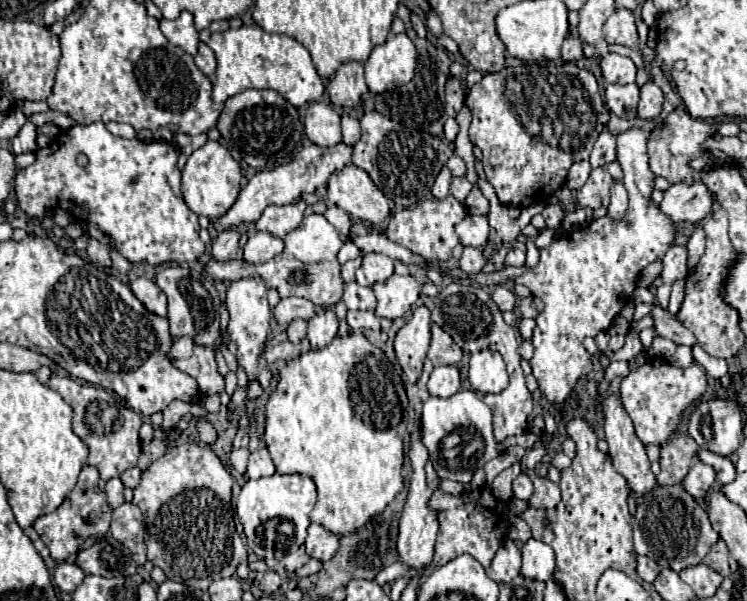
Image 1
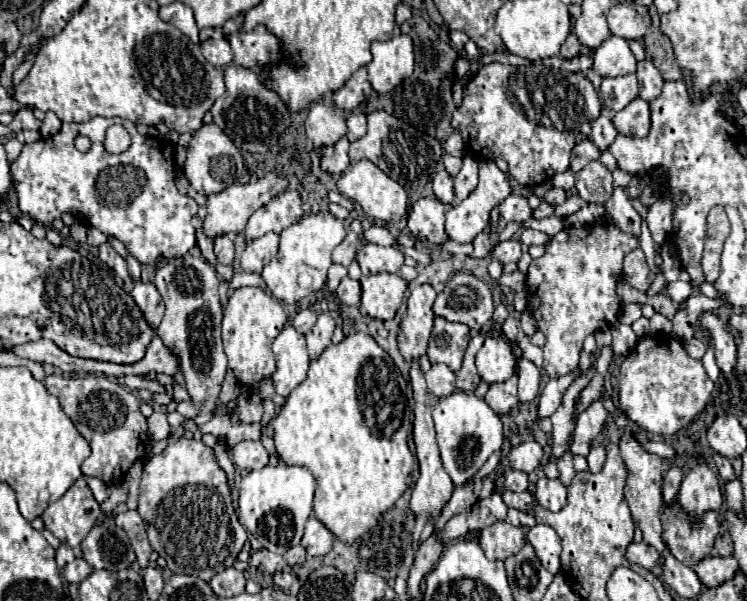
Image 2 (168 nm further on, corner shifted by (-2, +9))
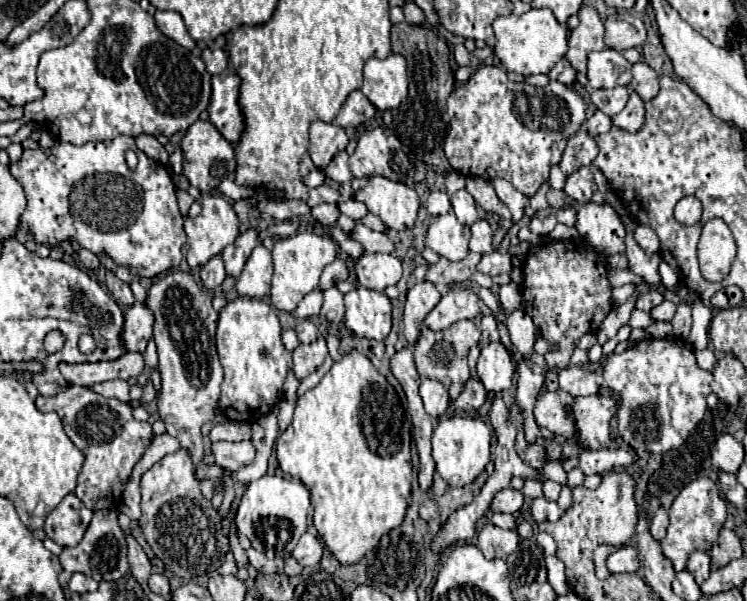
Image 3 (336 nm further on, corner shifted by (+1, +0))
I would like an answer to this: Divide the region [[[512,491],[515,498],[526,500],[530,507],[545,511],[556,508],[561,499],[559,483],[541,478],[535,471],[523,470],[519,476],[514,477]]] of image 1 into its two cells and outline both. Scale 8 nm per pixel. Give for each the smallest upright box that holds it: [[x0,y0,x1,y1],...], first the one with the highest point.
[[512,470,534,500],[527,471,561,511]]

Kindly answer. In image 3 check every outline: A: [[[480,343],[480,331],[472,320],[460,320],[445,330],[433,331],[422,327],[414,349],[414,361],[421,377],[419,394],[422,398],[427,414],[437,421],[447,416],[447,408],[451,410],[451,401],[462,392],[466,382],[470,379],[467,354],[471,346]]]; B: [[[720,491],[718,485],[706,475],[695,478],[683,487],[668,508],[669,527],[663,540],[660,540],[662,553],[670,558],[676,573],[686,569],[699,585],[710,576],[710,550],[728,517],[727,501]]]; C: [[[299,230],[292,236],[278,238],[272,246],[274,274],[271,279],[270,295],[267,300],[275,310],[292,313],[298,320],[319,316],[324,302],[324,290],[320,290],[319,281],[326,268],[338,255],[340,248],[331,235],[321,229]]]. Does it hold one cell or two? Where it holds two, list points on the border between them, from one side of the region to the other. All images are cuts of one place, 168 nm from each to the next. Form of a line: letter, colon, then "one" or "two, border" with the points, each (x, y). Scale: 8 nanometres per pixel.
A: two, border (421, 378), (430, 377), (439, 381), (448, 391), (450, 401)
B: two, border (709, 553), (702, 549), (695, 549), (687, 557), (686, 568)
C: two, border (317, 288), (313, 289), (291, 312)

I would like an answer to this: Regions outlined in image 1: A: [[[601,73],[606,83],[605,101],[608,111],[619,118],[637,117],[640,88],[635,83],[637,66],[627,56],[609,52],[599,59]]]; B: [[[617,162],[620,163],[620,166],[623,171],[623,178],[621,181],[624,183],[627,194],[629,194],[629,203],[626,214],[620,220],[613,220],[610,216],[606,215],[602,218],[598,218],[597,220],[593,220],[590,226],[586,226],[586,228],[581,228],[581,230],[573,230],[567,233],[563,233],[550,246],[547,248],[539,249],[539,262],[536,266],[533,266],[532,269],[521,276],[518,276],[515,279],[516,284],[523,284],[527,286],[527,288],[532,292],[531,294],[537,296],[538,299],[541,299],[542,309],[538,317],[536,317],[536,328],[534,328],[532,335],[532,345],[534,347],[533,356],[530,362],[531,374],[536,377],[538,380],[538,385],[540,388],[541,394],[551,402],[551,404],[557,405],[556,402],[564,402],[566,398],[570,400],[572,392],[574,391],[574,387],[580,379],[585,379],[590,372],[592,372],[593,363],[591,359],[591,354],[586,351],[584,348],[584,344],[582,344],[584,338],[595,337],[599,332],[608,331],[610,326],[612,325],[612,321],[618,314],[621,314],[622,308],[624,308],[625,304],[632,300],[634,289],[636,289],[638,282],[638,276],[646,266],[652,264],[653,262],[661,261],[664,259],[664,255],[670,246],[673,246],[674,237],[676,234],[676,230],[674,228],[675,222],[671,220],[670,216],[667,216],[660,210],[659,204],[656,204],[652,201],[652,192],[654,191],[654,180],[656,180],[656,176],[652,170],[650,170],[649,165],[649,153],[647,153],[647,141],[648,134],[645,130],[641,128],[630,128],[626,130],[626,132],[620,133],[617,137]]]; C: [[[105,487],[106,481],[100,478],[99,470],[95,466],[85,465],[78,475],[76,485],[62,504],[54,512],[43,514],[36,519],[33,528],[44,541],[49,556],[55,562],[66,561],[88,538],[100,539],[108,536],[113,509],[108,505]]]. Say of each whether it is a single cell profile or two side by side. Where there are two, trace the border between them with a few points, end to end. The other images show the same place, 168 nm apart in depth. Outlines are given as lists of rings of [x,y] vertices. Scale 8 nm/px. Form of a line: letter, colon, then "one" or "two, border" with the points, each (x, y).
A: two, border (634, 83), (620, 83), (606, 84)
B: one
C: one

